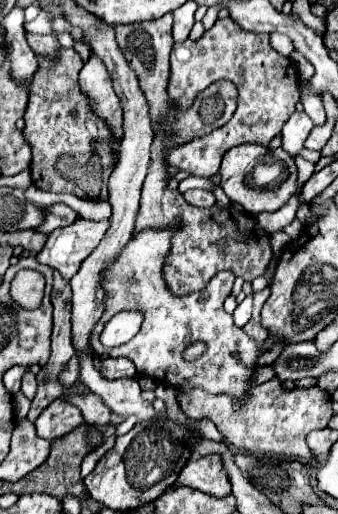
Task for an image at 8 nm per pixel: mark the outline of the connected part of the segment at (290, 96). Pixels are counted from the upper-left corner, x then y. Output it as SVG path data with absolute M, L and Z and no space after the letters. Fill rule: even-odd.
M230 17L218 19L216 25L204 33L198 41L176 43L172 49L172 77L170 77L170 97L178 109L188 109L192 105L196 93L204 91L208 85L220 79L228 79L238 89L238 109L232 119L206 135L202 139L194 139L192 143L180 145L168 151L168 163L200 177L212 177L220 169L220 161L224 153L236 145L244 143L260 143L268 145L274 135L278 135L294 113L294 107L300 99L298 95L298 73L292 67L290 59L280 55L270 45L270 35L266 33L248 33L240 29Z

